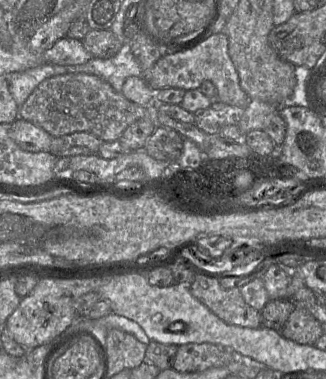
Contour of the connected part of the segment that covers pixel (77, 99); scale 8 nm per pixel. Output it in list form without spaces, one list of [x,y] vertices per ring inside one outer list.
[[[71,73],[43,80],[18,107],[18,118],[44,129],[52,137],[88,132],[104,142],[114,142],[119,140],[129,125],[142,118],[149,118],[149,112],[115,91],[102,78]]]

